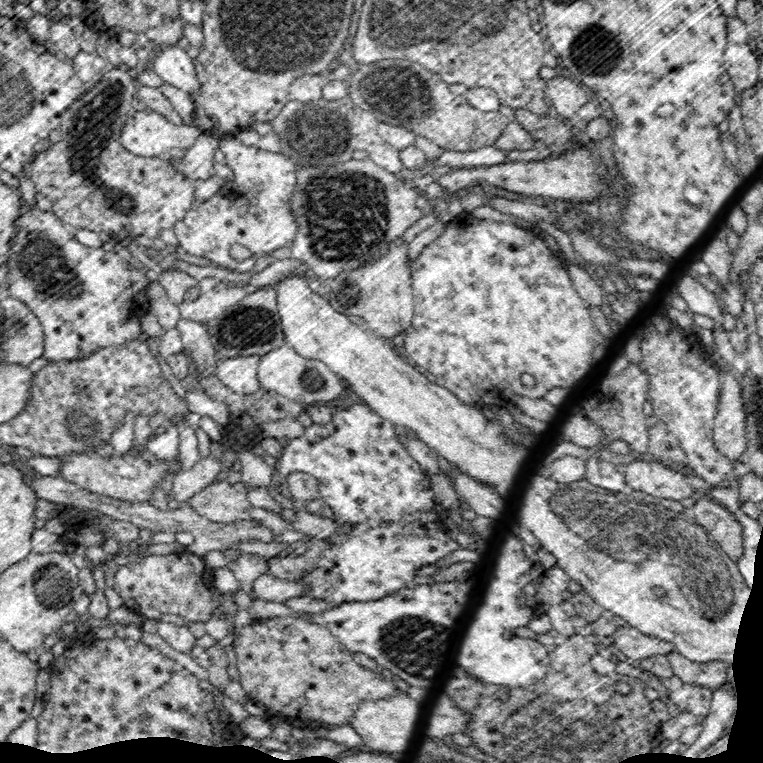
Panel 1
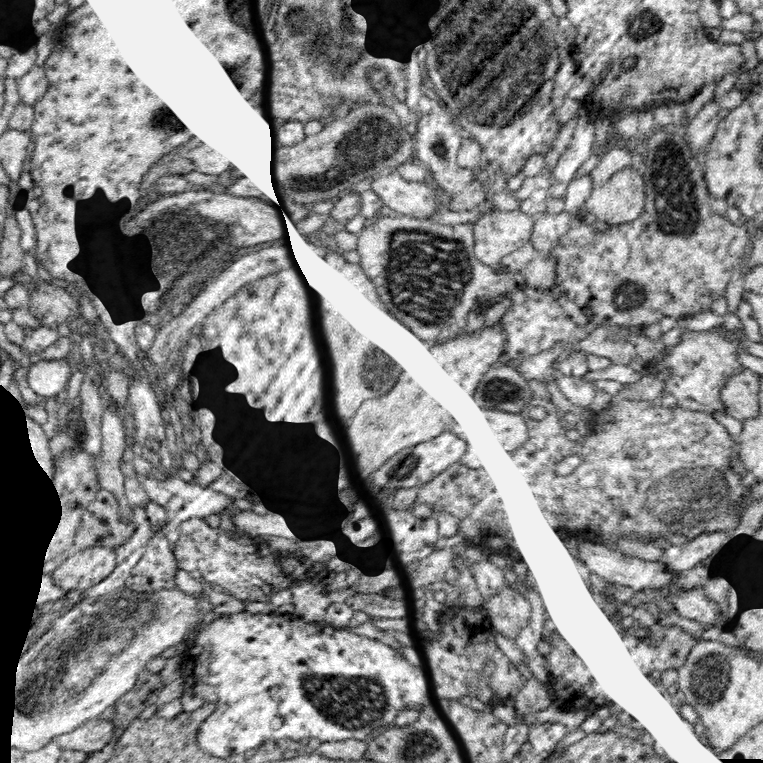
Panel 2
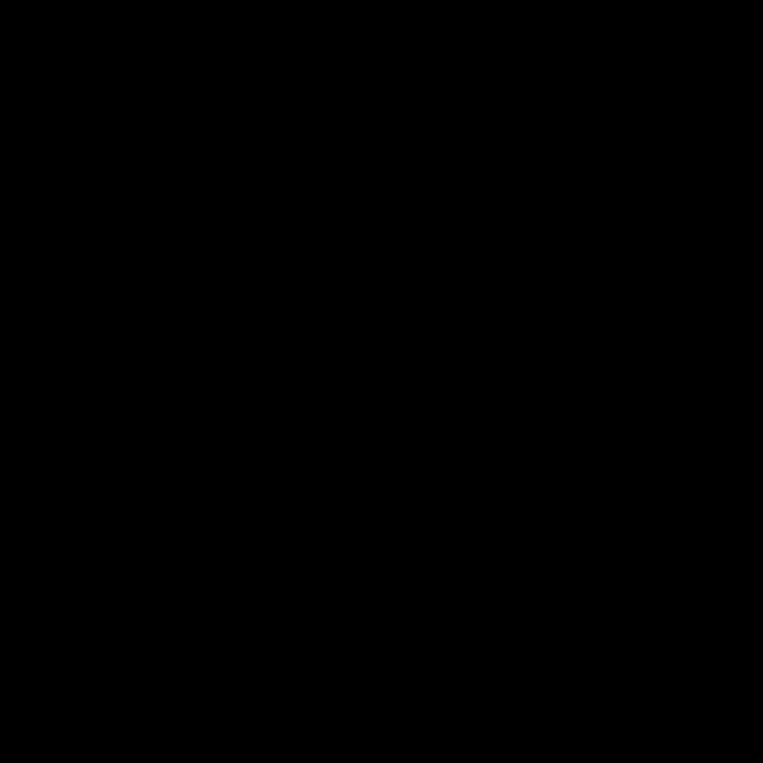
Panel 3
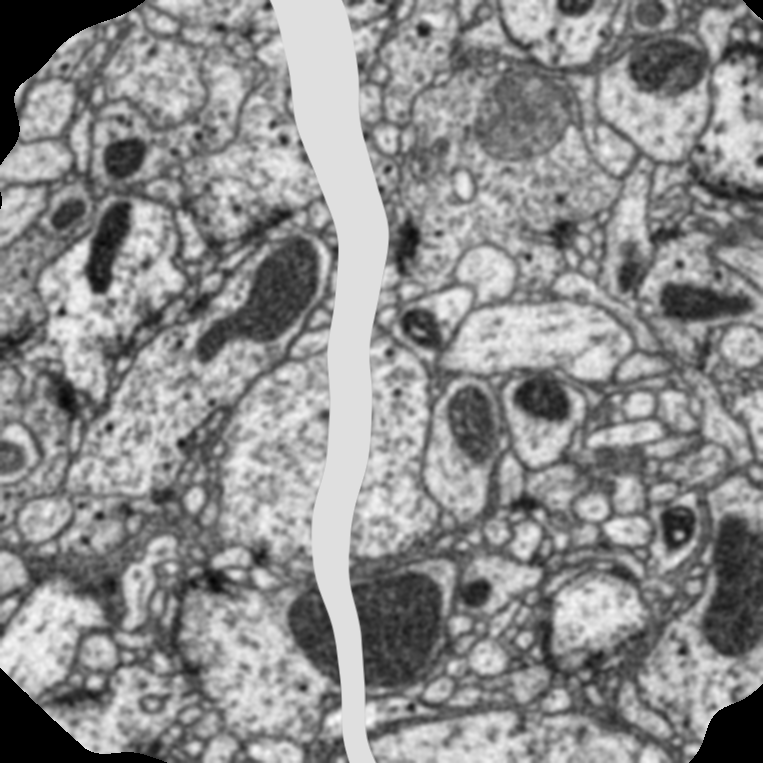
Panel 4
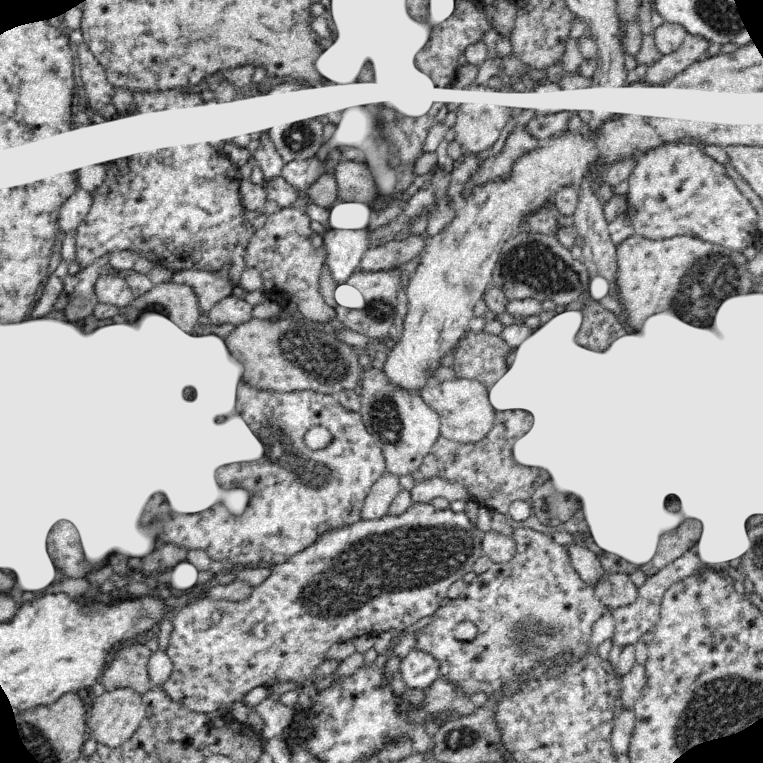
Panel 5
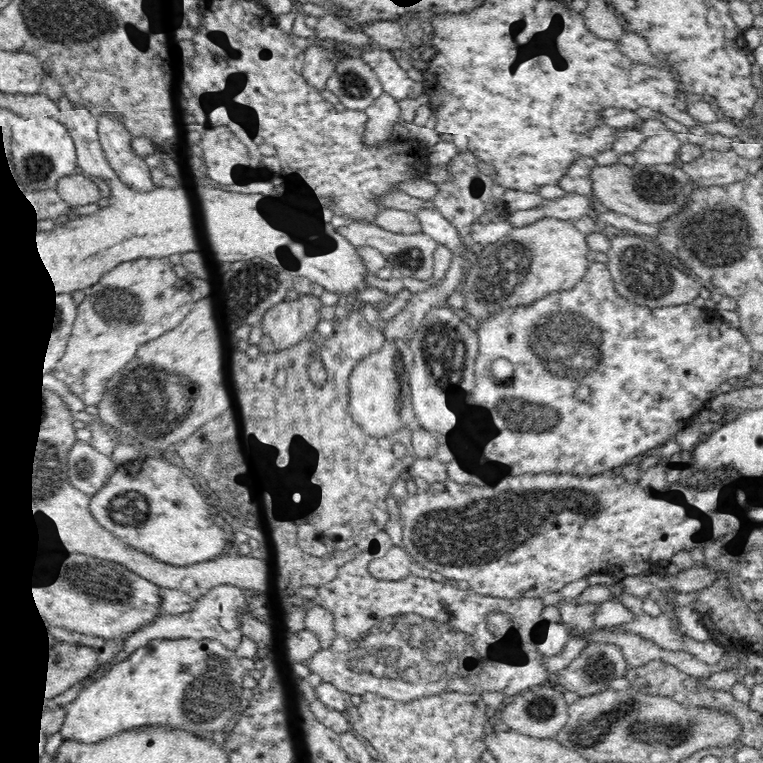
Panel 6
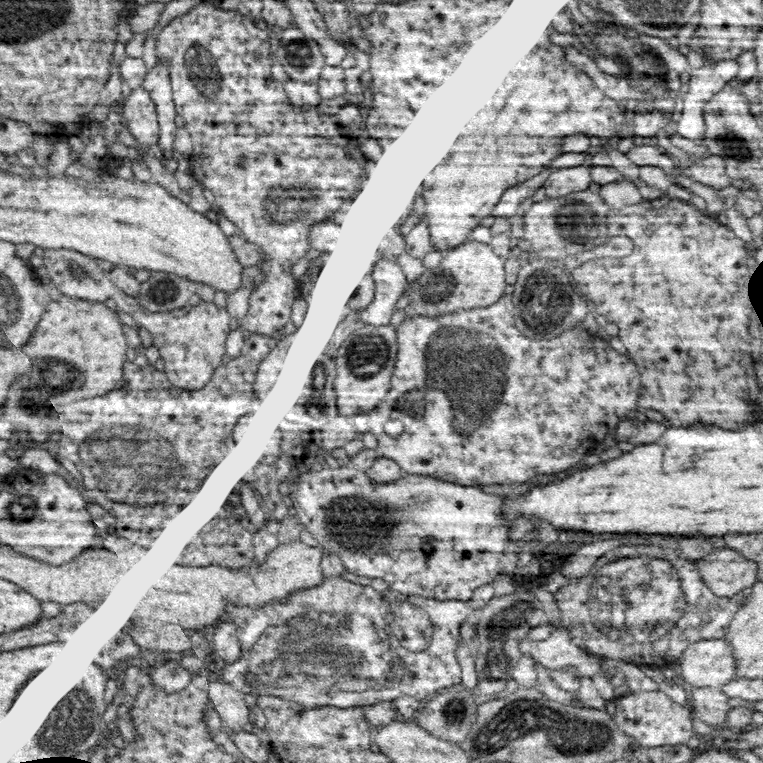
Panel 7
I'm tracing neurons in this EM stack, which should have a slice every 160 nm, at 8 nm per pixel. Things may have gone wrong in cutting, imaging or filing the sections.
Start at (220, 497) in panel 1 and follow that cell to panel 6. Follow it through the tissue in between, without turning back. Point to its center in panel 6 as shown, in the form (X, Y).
(300, 647)

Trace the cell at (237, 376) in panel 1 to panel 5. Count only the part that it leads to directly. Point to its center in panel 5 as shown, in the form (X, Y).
(465, 413)

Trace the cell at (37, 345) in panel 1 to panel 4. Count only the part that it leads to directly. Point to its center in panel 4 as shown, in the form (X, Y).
(629, 248)

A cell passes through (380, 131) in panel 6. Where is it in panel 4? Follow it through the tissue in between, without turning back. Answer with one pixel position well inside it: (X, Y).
(672, 410)

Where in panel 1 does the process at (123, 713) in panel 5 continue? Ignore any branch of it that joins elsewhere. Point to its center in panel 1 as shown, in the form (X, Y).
(661, 482)

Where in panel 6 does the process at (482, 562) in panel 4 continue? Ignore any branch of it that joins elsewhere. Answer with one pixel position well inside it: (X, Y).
(650, 195)

